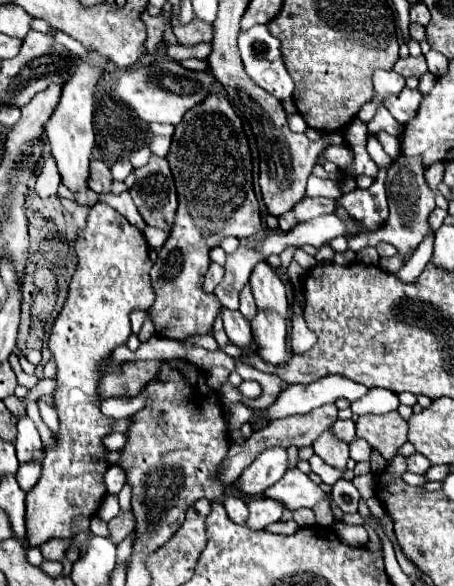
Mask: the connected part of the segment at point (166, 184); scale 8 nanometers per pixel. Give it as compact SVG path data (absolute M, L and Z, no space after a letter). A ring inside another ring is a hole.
M151 155L145 167L135 169L135 205L147 225L173 227L177 211L175 181L163 157Z

